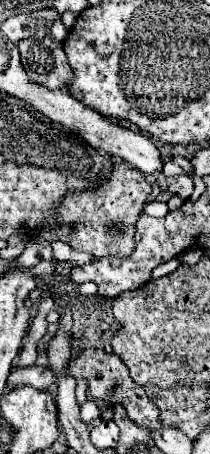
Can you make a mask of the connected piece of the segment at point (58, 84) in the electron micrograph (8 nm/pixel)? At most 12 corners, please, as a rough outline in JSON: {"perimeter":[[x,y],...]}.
{"perimeter":[[52,38],[20,40],[22,66],[44,88],[66,88],[72,68]]}

